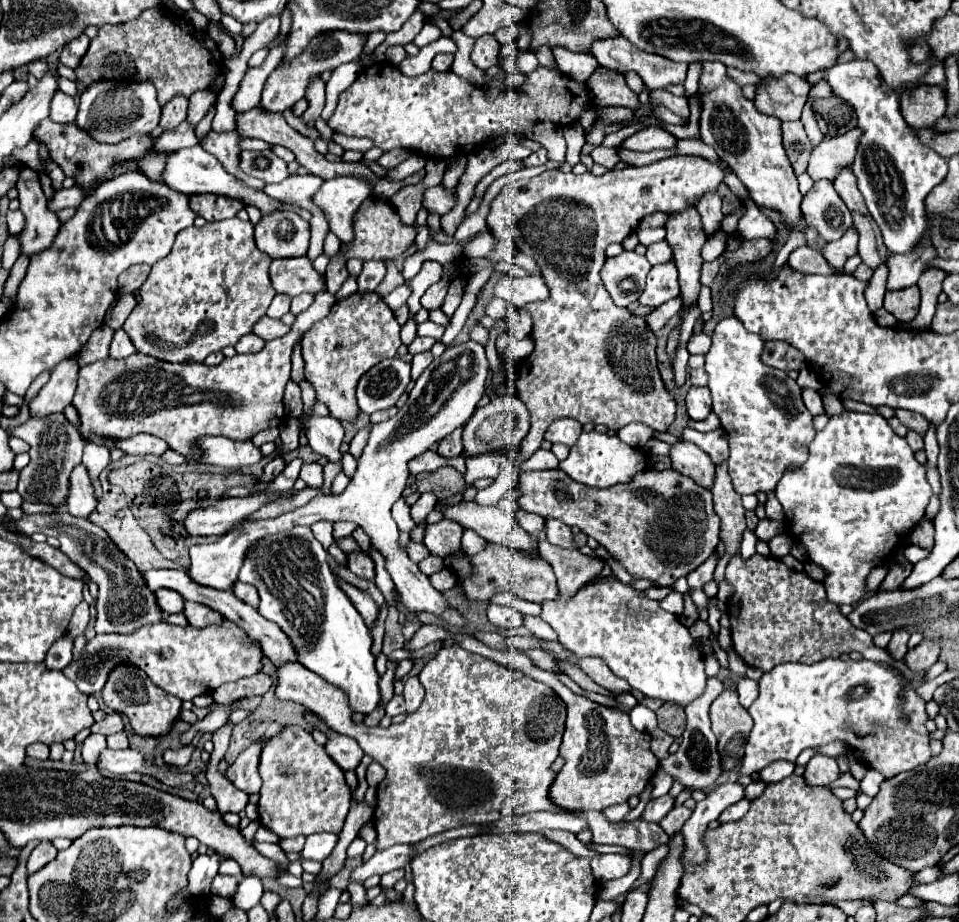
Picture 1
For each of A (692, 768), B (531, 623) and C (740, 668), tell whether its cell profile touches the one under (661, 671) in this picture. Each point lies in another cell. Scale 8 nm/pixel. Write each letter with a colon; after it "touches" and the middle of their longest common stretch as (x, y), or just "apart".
A: touches (698, 696)
B: touches (551, 627)
C: apart

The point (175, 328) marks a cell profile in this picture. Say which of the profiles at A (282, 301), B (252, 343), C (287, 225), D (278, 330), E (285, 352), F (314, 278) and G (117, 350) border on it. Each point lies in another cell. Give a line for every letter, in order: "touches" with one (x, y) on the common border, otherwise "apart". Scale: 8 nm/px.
A: touches (269, 304)
B: touches (242, 336)
C: touches (257, 245)
D: touches (256, 322)
E: touches (167, 360)
F: touches (270, 278)
G: touches (130, 338)

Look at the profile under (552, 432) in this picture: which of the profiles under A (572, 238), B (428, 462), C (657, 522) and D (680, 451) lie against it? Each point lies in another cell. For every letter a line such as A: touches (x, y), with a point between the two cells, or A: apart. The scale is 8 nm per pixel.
A: touches (560, 418)
B: apart
C: apart
D: apart

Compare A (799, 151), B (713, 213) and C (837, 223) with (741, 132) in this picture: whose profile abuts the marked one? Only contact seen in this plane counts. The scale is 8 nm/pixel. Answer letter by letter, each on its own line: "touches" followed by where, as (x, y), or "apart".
A: touches (782, 138)
B: apart
C: touches (800, 207)

